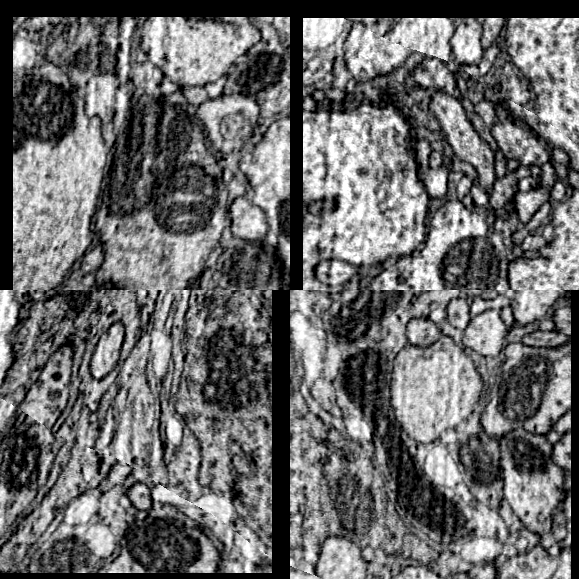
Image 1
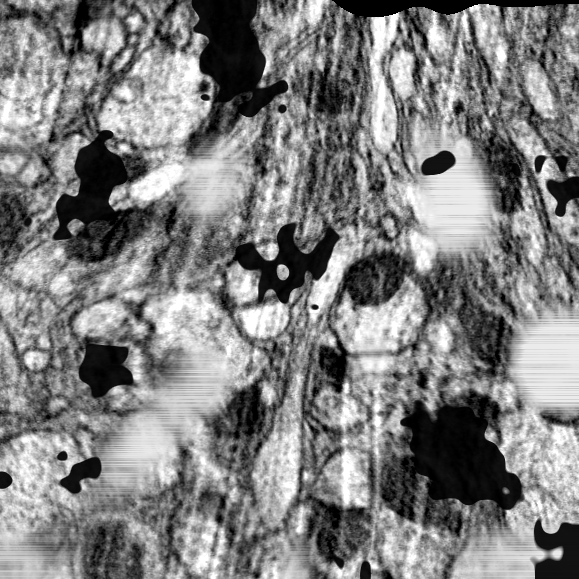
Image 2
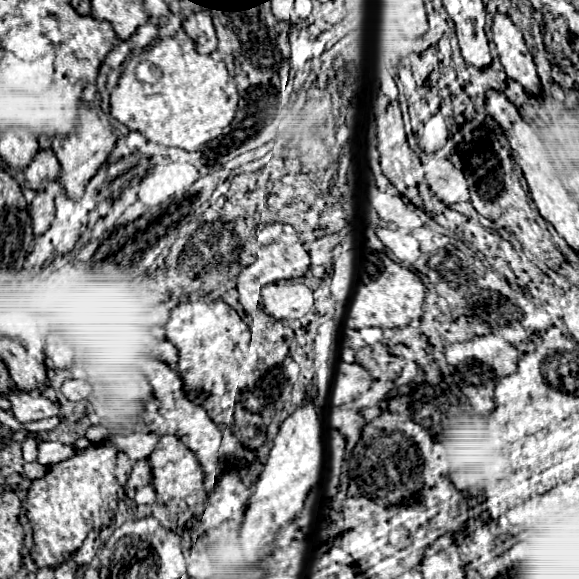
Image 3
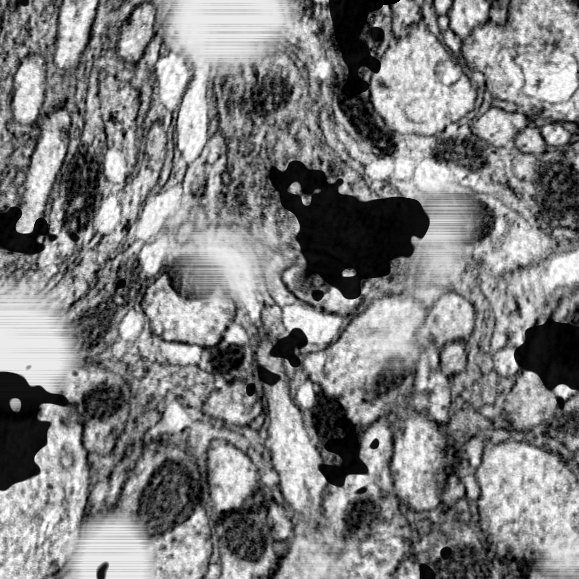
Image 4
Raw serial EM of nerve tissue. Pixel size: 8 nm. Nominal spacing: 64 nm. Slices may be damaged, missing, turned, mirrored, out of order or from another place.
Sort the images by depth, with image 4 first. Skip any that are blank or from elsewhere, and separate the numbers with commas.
4, 2, 3, 1

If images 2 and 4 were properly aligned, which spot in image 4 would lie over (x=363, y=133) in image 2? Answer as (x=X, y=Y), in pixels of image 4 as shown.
(x=213, y=139)

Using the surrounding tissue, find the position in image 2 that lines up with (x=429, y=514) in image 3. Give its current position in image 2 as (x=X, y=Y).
(x=451, y=526)

